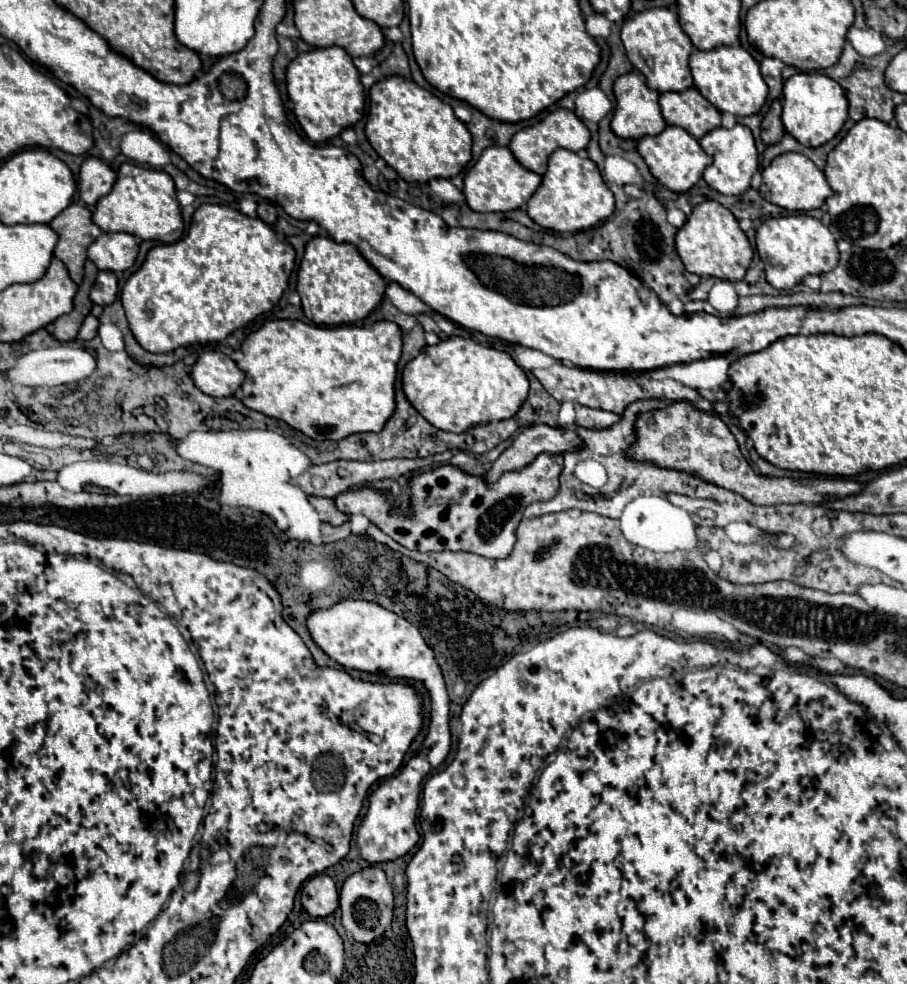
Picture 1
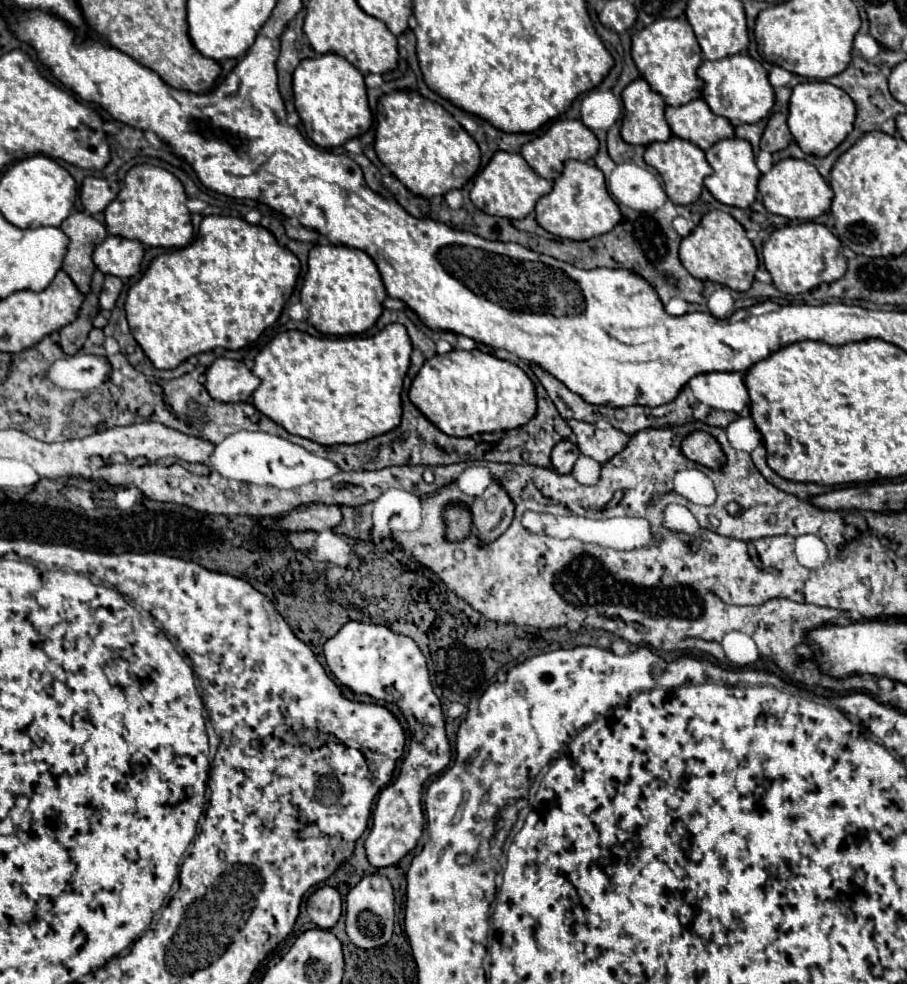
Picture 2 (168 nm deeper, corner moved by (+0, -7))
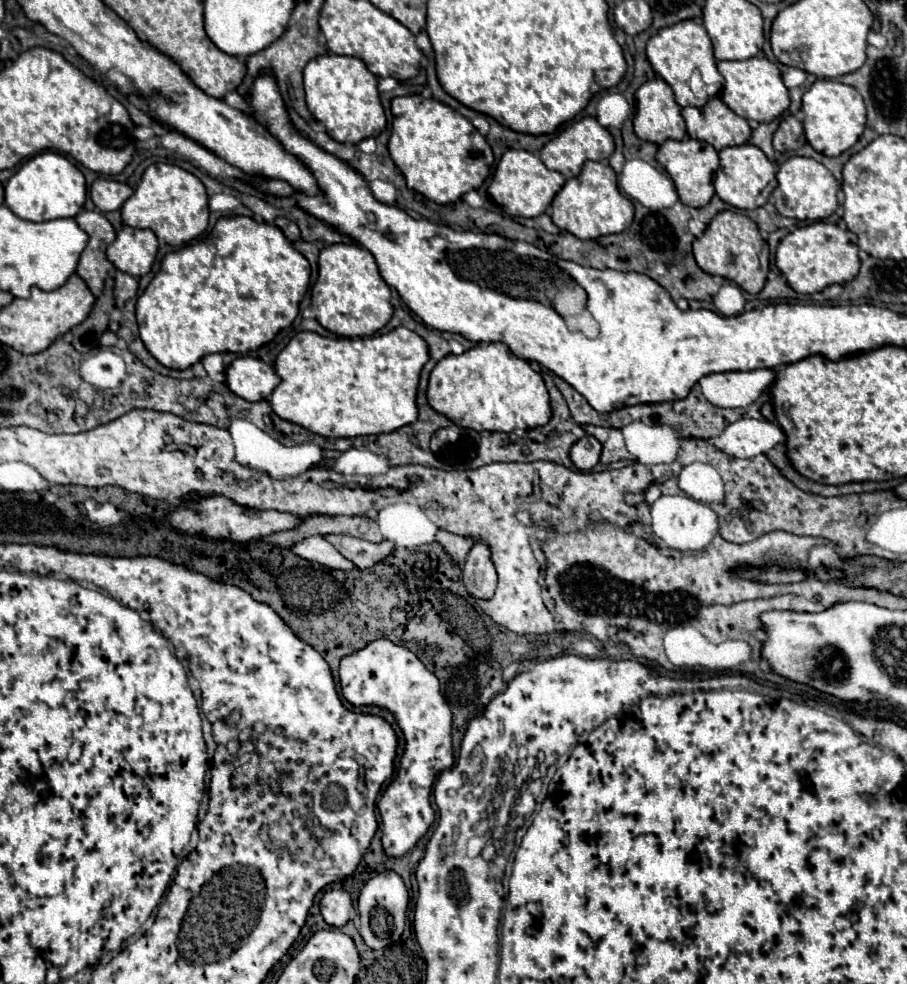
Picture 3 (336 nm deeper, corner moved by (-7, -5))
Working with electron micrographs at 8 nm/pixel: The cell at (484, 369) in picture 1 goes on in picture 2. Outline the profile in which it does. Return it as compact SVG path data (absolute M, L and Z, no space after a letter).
M451 350L449 354L435 354L415 376L409 400L445 434L449 436L473 436L485 432L501 432L525 426L537 412L537 392L531 378L507 360L493 356L491 352L475 350Z

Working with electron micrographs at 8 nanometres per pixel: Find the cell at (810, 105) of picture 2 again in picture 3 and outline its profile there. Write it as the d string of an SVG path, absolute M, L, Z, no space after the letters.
M816 80L802 96L804 134L808 144L826 156L840 156L844 150L856 144L866 124L866 106L862 96L852 88L836 80Z

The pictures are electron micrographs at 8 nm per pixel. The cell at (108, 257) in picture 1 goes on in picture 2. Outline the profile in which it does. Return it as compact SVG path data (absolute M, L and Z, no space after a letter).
M107 236L101 246L93 252L93 262L103 274L113 274L119 278L135 276L141 268L145 248L137 240Z

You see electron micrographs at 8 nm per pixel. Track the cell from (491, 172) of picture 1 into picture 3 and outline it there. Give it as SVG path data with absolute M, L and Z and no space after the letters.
M506 150L494 170L488 194L506 214L534 218L544 214L544 210L550 206L552 198L562 186L564 186L564 176L560 172L548 170L538 156L526 150Z

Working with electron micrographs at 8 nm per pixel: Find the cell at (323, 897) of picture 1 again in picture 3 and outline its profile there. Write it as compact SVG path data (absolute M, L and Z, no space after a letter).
M330 888L320 900L320 912L330 926L344 926L350 920L352 900L346 890Z

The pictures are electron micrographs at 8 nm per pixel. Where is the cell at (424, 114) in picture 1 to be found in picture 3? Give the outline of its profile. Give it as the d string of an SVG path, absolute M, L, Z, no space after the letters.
M416 94L398 96L392 100L392 116L394 116L394 120L392 120L392 134L388 140L388 150L390 150L390 158L394 160L394 164L404 174L408 188L420 192L422 196L426 196L432 202L448 204L448 202L460 200L464 192L476 190L488 178L490 168L494 164L492 148L488 146L486 138L462 114L458 114L450 106L446 106L434 98L424 98L424 96L416 96Z

